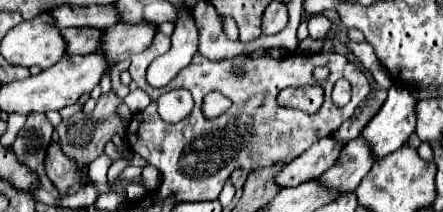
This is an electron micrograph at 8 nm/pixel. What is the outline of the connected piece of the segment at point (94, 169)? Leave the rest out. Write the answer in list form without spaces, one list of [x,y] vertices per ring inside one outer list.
[[[103,152],[97,160],[93,160],[89,164],[89,180],[91,182],[97,182],[99,186],[99,194],[105,194],[105,186],[107,186],[107,170],[111,166],[111,158]]]

